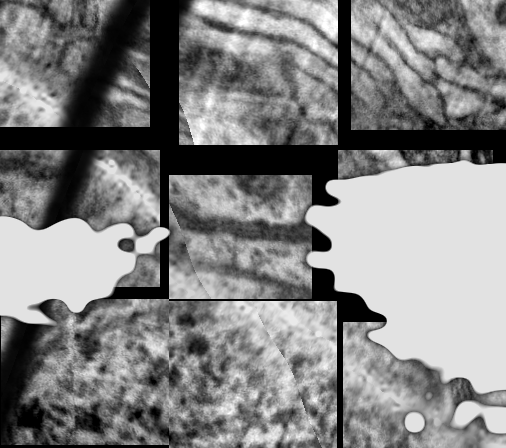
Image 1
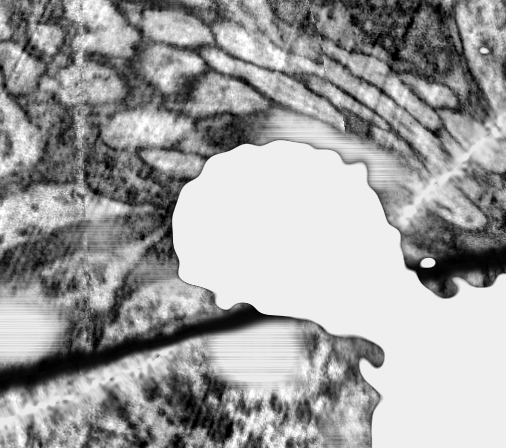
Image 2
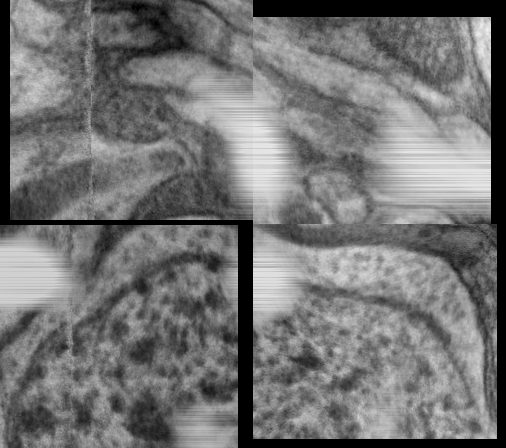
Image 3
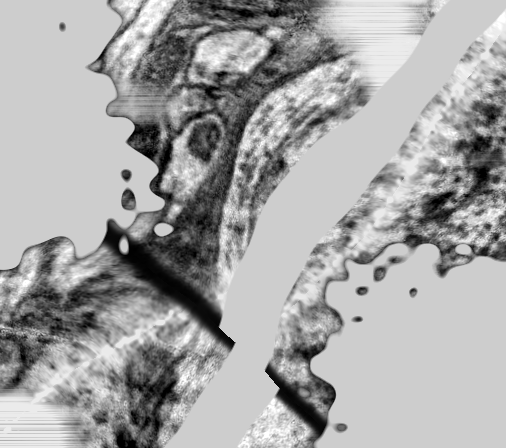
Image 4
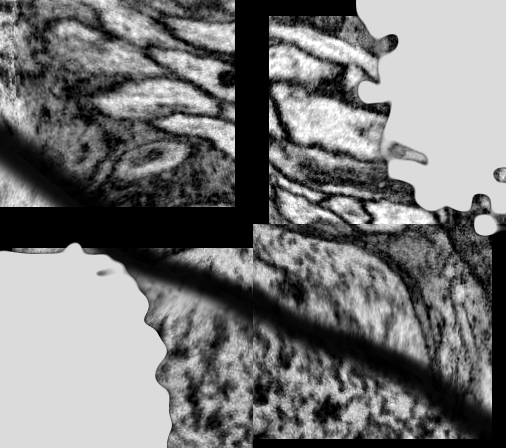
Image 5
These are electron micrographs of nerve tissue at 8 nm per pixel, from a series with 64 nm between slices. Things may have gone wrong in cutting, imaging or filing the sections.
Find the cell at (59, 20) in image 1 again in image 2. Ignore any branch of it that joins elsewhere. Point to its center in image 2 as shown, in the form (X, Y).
(48, 39)

